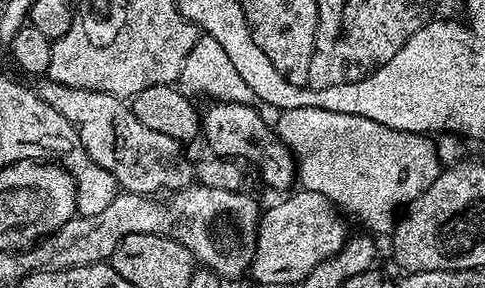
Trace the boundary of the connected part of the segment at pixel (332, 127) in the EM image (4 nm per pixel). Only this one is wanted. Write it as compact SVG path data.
M201 35L194 42L194 50L186 54L178 84L185 93L201 92L202 95L209 96L209 101L212 102L245 104L254 109L262 122L274 126L279 139L287 145L297 160L299 185L307 192L322 194L341 213L349 217L357 216L369 228L365 228L369 233L391 233L402 210L407 209L413 200L417 200L440 177L442 165L436 156L436 145L425 133L394 130L390 126L382 126L382 122L374 122L370 118L362 118L361 115L322 110L318 107L296 107L282 113L282 109L258 98L258 94L254 94L254 90L246 86L246 81L242 74L238 74L234 62L230 62L226 50L222 50L222 46L218 46L218 42L214 42L214 38L209 36Z

